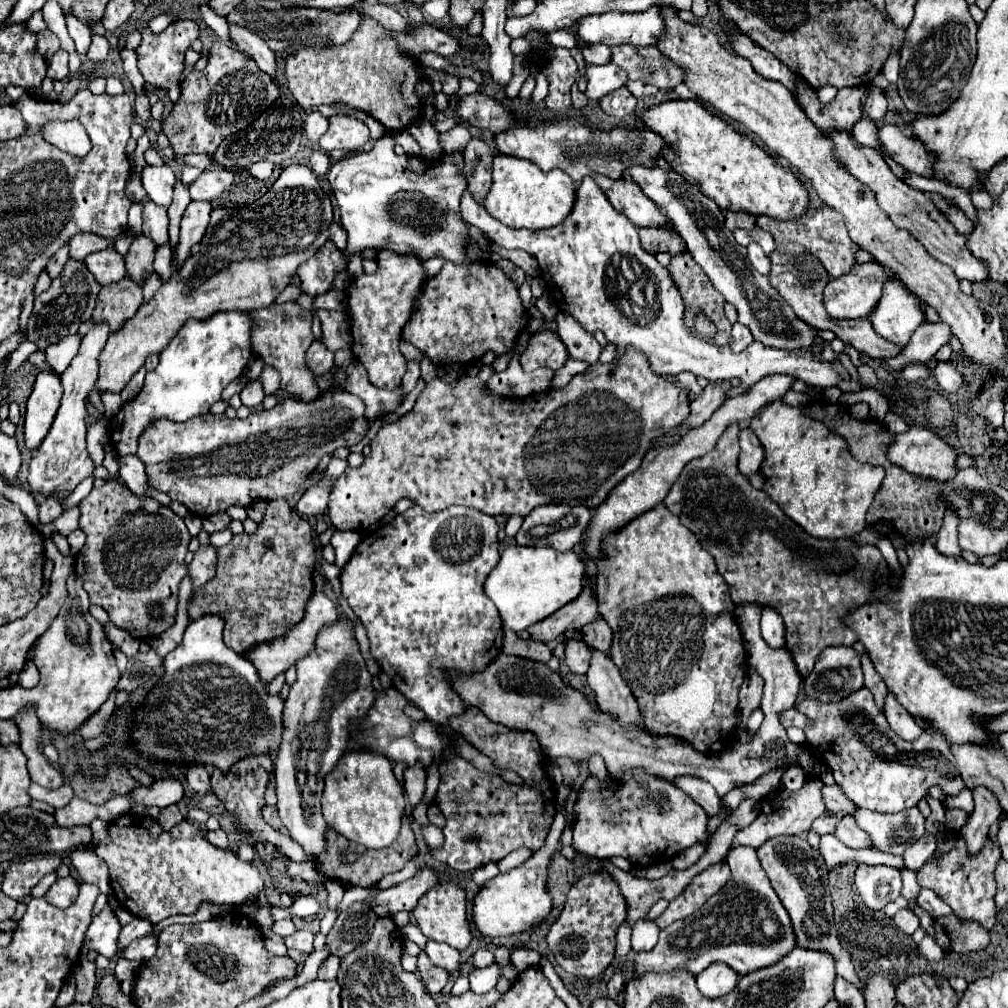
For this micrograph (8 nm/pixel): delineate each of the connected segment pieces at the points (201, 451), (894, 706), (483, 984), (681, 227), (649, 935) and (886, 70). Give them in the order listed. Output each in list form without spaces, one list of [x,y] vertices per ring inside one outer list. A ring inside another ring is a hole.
[[[328,387],[328,389],[324,389],[324,391],[320,393],[320,397],[314,399],[314,401],[304,403],[304,401],[300,401],[300,399],[286,399],[286,401],[278,403],[278,405],[276,405],[274,409],[270,409],[270,411],[250,413],[250,417],[246,417],[246,419],[238,419],[238,417],[236,417],[236,419],[230,419],[230,417],[226,417],[226,415],[212,415],[212,413],[192,417],[192,419],[188,419],[188,421],[184,421],[184,423],[174,423],[174,421],[168,421],[168,419],[154,419],[154,421],[142,431],[142,435],[140,435],[140,439],[138,439],[138,453],[136,453],[136,455],[138,455],[138,457],[142,459],[142,463],[146,465],[148,477],[150,477],[150,481],[152,481],[154,487],[160,487],[160,491],[164,491],[166,495],[170,495],[172,501],[180,501],[182,505],[186,505],[190,513],[194,513],[194,515],[198,515],[198,517],[210,517],[210,515],[216,515],[216,513],[224,513],[230,505],[248,507],[248,505],[252,505],[256,499],[272,501],[272,499],[280,499],[280,497],[294,495],[294,493],[302,487],[304,479],[318,467],[318,463],[320,463],[320,459],[322,459],[324,455],[332,455],[332,453],[334,453],[336,449],[340,449],[340,447],[352,447],[352,445],[356,445],[358,441],[362,441],[362,439],[366,437],[366,433],[368,433],[368,425],[370,425],[370,421],[368,421],[368,417],[366,417],[366,407],[364,407],[364,403],[362,403],[360,397],[356,397],[356,395],[348,393],[348,391],[342,391],[342,389]]]
[[[888,691],[888,695],[886,695],[886,699],[884,699],[884,715],[886,715],[890,727],[892,727],[902,739],[912,741],[912,739],[918,739],[918,737],[920,737],[922,727],[912,719],[912,715],[910,715],[904,707],[900,707],[900,703],[896,701],[896,697],[894,697],[890,691]]]
[[[498,963],[490,965],[490,967],[484,969],[484,971],[472,971],[472,973],[468,975],[468,979],[470,979],[470,989],[472,989],[474,993],[478,993],[478,995],[484,995],[484,993],[488,993],[490,989],[496,987],[500,975],[502,975],[502,967],[500,967]]]
[[[632,167],[632,179],[676,223],[676,229],[684,239],[692,259],[704,269],[722,297],[736,307],[738,321],[750,329],[756,341],[776,349],[798,349],[814,345],[816,329],[798,319],[792,307],[788,307],[788,303],[776,295],[774,287],[768,283],[768,277],[760,275],[752,263],[748,263],[746,247],[740,247],[734,241],[732,231],[724,227],[724,213],[720,215],[720,207],[710,197],[706,197],[696,185],[688,183],[676,171],[664,171],[660,167]]]
[[[640,919],[632,927],[632,949],[634,951],[650,951],[658,941],[660,929],[654,925],[654,921]]]
[[[892,53],[892,55],[886,59],[886,63],[884,63],[884,67],[882,67],[882,73],[884,73],[884,77],[886,77],[890,83],[896,83],[896,81],[898,81],[898,71],[900,71],[900,53]]]

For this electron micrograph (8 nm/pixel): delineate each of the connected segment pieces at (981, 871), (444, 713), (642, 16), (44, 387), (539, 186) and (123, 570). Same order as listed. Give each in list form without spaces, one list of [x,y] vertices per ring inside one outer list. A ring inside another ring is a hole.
[[[958,833],[954,839],[956,839],[954,847],[946,855],[942,855],[942,857],[932,855],[922,865],[922,869],[918,871],[918,885],[932,889],[944,903],[948,903],[952,907],[956,917],[978,921],[984,929],[992,929],[996,923],[994,869],[1000,861],[1000,845],[994,841],[986,841],[984,847],[976,855],[970,855],[964,841],[958,837]]]
[[[412,505],[406,513],[400,513],[396,515],[396,519],[392,523],[388,523],[384,529],[376,531],[372,537],[364,539],[356,551],[352,553],[350,561],[344,565],[344,571],[340,575],[340,589],[342,589],[342,599],[348,601],[350,609],[360,617],[360,621],[364,623],[366,631],[368,631],[368,639],[370,639],[370,651],[374,655],[374,659],[378,661],[378,665],[382,667],[384,673],[390,675],[394,687],[404,693],[404,697],[414,703],[416,707],[420,707],[426,717],[432,721],[432,723],[438,723],[438,725],[446,725],[448,717],[464,711],[464,703],[462,699],[452,691],[452,687],[448,685],[448,671],[450,669],[456,669],[460,673],[476,673],[476,671],[482,671],[498,653],[500,653],[500,647],[502,647],[502,621],[500,621],[500,615],[498,615],[498,609],[494,607],[494,603],[486,597],[484,593],[484,581],[486,577],[490,575],[490,571],[498,565],[498,559],[500,559],[500,553],[498,553],[498,523],[492,515],[486,515],[482,511],[476,511],[472,507],[462,507],[462,505],[452,505],[444,511],[436,511],[436,513],[426,513],[422,507],[418,505]]]
[[[652,5],[648,11],[642,13],[626,13],[626,11],[608,11],[600,15],[586,15],[578,19],[578,29],[568,29],[572,35],[580,35],[586,43],[604,43],[608,47],[614,45],[634,45],[634,47],[646,47],[656,45],[664,37],[664,17],[660,15],[660,7]]]
[[[48,371],[40,373],[26,405],[24,443],[30,451],[38,449],[44,437],[48,435],[52,421],[56,417],[56,411],[60,407],[60,397],[62,397],[60,377]]]
[[[496,153],[492,177],[494,183],[484,207],[494,219],[512,229],[548,229],[562,223],[568,217],[568,211],[572,211],[572,191],[576,191],[576,185],[572,185],[572,179],[562,171],[548,171],[548,175],[544,175],[540,167],[526,159]]]
[[[94,479],[90,495],[78,507],[78,527],[86,533],[86,543],[76,555],[74,571],[84,581],[90,601],[104,607],[110,621],[134,639],[146,641],[166,631],[174,623],[178,585],[186,577],[184,557],[190,535],[184,521],[170,507],[160,507],[152,499],[136,499],[122,483],[104,479]],[[156,601],[164,607],[164,619],[160,621],[148,615],[150,603]]]

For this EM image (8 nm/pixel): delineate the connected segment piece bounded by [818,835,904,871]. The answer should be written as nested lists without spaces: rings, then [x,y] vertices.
[[[822,835],[818,851],[824,857],[828,871],[834,871],[838,869],[838,865],[848,865],[848,863],[854,863],[854,865],[860,865],[860,863],[880,865],[882,863],[882,865],[892,865],[896,869],[904,867],[902,857],[896,859],[892,855],[880,855],[880,851],[870,851],[870,849],[850,849],[844,843],[840,843],[834,835]]]

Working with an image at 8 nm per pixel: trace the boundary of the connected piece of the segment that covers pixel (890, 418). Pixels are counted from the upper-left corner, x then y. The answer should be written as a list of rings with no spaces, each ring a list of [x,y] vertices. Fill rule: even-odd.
[[[888,411],[888,413],[886,413],[886,417],[884,417],[884,427],[890,429],[890,431],[894,431],[894,433],[902,433],[902,431],[908,429],[904,417],[900,417],[900,415],[894,413],[894,411]]]

